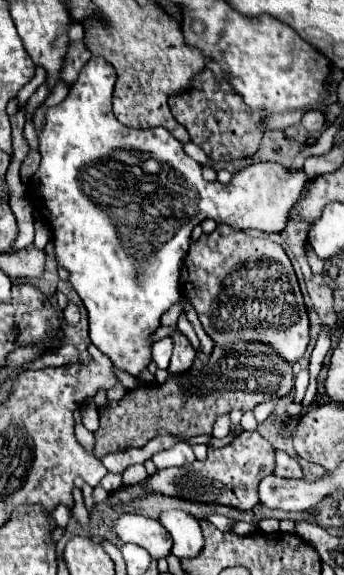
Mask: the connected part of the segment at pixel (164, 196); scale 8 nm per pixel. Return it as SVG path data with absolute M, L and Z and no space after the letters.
M91 58L83 68L81 74L77 78L75 84L71 84L71 90L67 94L67 98L53 106L47 108L45 112L45 124L43 130L39 134L39 152L43 156L39 170L35 172L35 176L29 180L27 184L27 194L31 198L31 204L47 218L47 222L51 224L53 230L53 242L55 242L55 254L57 254L57 264L63 266L69 272L69 282L73 284L73 288L77 290L79 298L83 300L87 314L89 314L89 336L91 342L105 352L115 368L121 368L133 376L137 376L149 362L151 362L151 342L149 336L157 330L159 326L159 318L173 306L179 302L179 276L181 276L181 268L183 268L183 256L187 256L187 248L189 248L189 238L191 238L191 230L195 226L201 224L201 220L211 218L217 224L229 224L235 230L261 230L261 232L281 232L287 224L289 218L289 210L291 206L297 202L299 192L305 188L307 184L307 176L303 170L293 170L287 168L279 162L259 162L259 164L251 164L239 172L233 174L229 184L221 184L221 182L207 182L201 176L201 166L183 152L183 144L171 136L171 132L167 132L165 128L149 128L149 130L133 130L123 126L113 110L111 110L111 94L113 94L113 86L115 86L115 70L113 66L103 60L103 58Z

